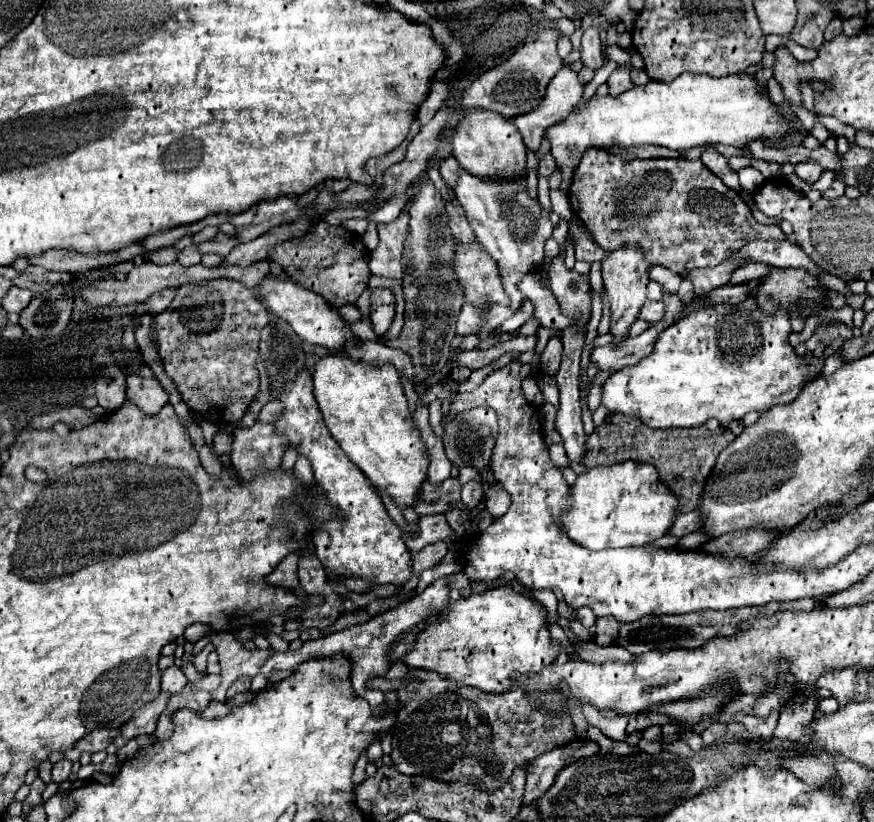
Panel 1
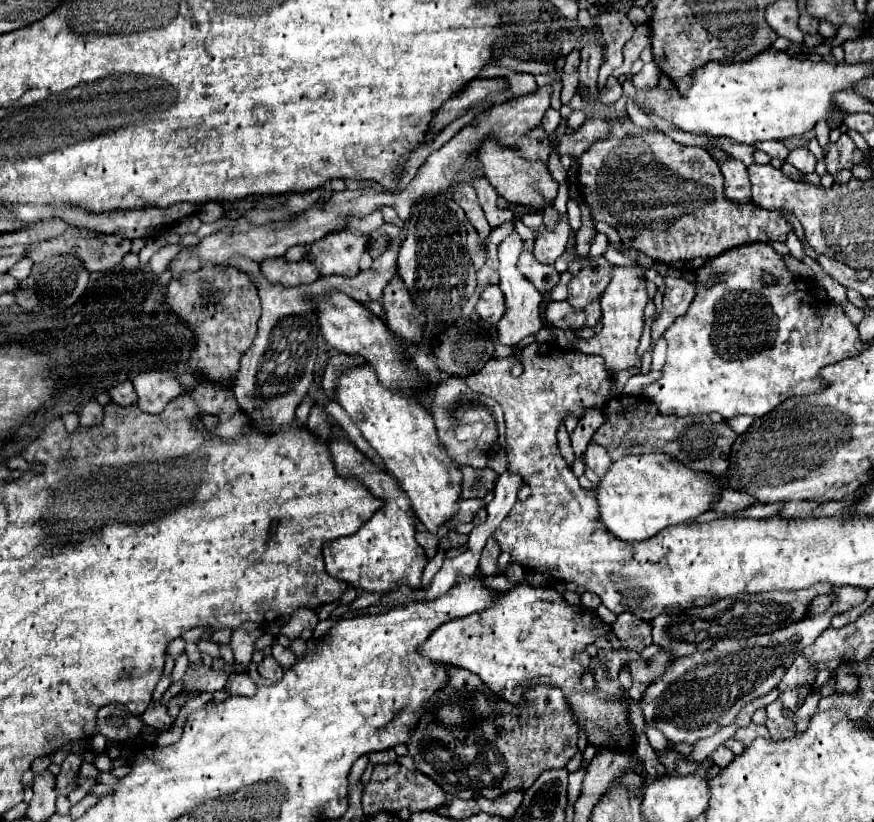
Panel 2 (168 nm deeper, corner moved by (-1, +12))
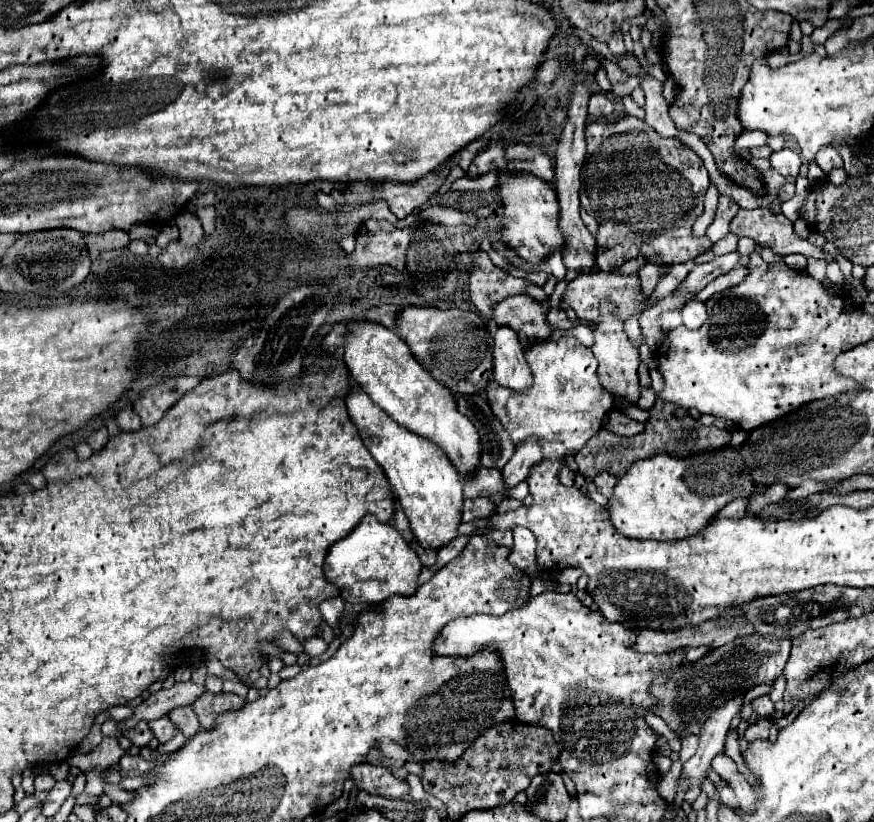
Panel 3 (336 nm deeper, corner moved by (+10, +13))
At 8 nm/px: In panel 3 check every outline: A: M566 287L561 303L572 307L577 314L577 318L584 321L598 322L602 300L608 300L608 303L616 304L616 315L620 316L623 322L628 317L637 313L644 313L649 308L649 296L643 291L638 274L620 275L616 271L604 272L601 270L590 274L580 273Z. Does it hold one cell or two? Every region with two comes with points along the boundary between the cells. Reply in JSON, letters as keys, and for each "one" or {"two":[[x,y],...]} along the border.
{"A":"one"}

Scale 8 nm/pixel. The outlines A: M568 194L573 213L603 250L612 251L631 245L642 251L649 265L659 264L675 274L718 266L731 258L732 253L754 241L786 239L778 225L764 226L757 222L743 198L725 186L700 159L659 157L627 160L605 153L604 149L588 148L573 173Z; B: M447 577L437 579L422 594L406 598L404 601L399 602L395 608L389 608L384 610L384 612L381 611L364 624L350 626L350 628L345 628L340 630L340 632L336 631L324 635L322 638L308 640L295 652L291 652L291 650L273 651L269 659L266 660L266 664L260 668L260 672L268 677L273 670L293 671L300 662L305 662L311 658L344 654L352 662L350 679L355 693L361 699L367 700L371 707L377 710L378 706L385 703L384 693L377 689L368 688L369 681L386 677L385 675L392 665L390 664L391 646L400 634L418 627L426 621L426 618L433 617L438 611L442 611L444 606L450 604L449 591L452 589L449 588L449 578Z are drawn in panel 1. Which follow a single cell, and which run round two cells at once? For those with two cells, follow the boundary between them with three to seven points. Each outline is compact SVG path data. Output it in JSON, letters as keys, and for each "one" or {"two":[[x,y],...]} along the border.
{"A":"one","B":"one"}

